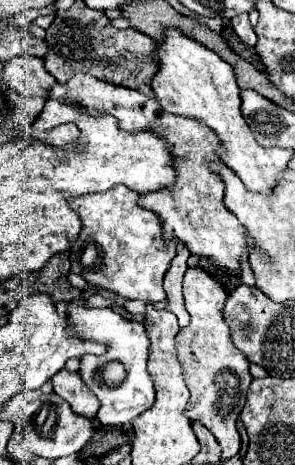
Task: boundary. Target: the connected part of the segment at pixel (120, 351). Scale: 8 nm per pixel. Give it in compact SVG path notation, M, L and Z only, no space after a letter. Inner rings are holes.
M83 298L69 302L67 320L69 320L69 324L67 324L69 334L79 336L81 340L95 340L95 342L101 342L107 346L107 352L103 356L83 356L81 368L79 368L79 376L83 378L85 386L89 386L89 390L101 402L101 408L97 412L97 420L101 424L121 426L121 424L133 422L137 416L141 416L145 410L149 410L153 400L155 400L155 388L153 388L153 380L147 372L151 342L147 338L145 326L139 322L131 322L131 320L123 318L119 312L115 312L111 308L89 308ZM111 360L121 362L125 366L125 372L127 372L123 384L117 388L109 388L99 376L99 370Z

